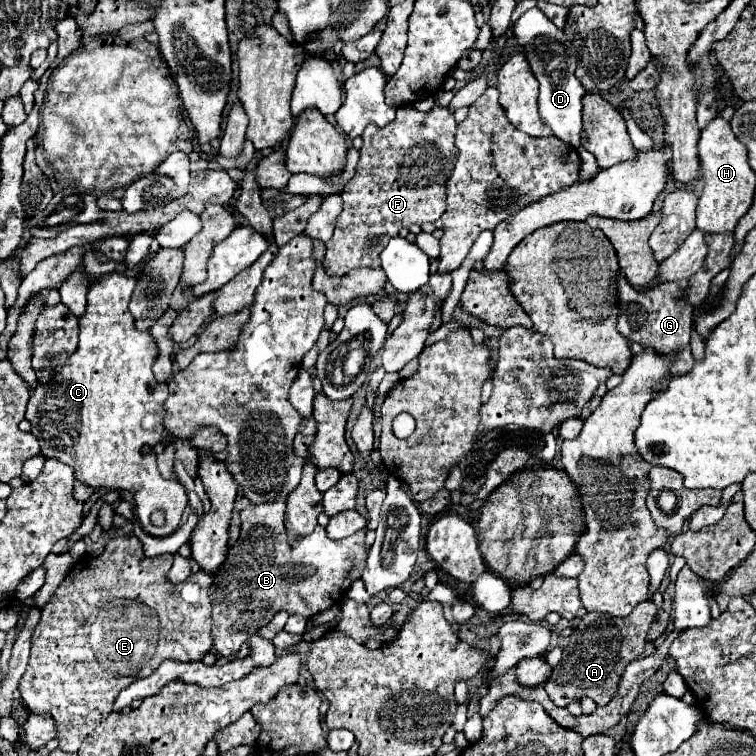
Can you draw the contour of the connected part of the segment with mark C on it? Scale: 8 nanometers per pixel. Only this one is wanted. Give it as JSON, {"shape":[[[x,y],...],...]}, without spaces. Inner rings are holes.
{"shape":[[[110,273],[102,275],[88,291],[88,307],[84,317],[80,319],[80,343],[78,351],[70,355],[68,363],[52,377],[50,383],[38,385],[32,391],[28,401],[26,419],[30,421],[30,433],[40,441],[42,455],[46,459],[58,459],[68,463],[74,469],[74,475],[84,485],[98,489],[126,489],[134,495],[136,517],[146,533],[154,537],[172,535],[184,517],[184,509],[188,505],[186,489],[176,483],[168,481],[158,473],[156,467],[156,453],[154,445],[162,439],[162,415],[164,415],[164,401],[168,397],[168,385],[158,383],[152,373],[154,359],[158,355],[156,343],[150,331],[142,333],[134,325],[134,317],[128,311],[128,303],[134,291],[136,279]],[[154,511],[164,511],[166,521],[162,527],[152,525],[150,515]]]}

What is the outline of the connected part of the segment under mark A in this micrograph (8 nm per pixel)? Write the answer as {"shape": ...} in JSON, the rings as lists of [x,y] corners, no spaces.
{"shape":[[[644,601],[634,607],[634,611],[620,619],[604,613],[586,613],[580,625],[570,635],[568,645],[564,647],[564,657],[554,667],[552,677],[544,683],[546,693],[558,707],[568,707],[572,701],[582,701],[590,697],[598,705],[608,705],[610,699],[618,691],[620,677],[626,665],[638,659],[646,645],[646,635],[656,619],[656,605],[652,601]]]}

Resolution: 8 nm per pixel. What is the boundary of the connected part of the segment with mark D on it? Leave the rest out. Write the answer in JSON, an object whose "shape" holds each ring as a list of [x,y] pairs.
{"shape":[[[538,7],[526,11],[514,25],[514,37],[522,45],[528,63],[540,81],[540,95],[538,95],[538,111],[544,123],[554,131],[554,135],[572,145],[580,147],[582,141],[582,97],[584,97],[584,87],[582,83],[574,77],[576,69],[576,55],[574,47],[568,41],[566,33],[560,31]]]}

